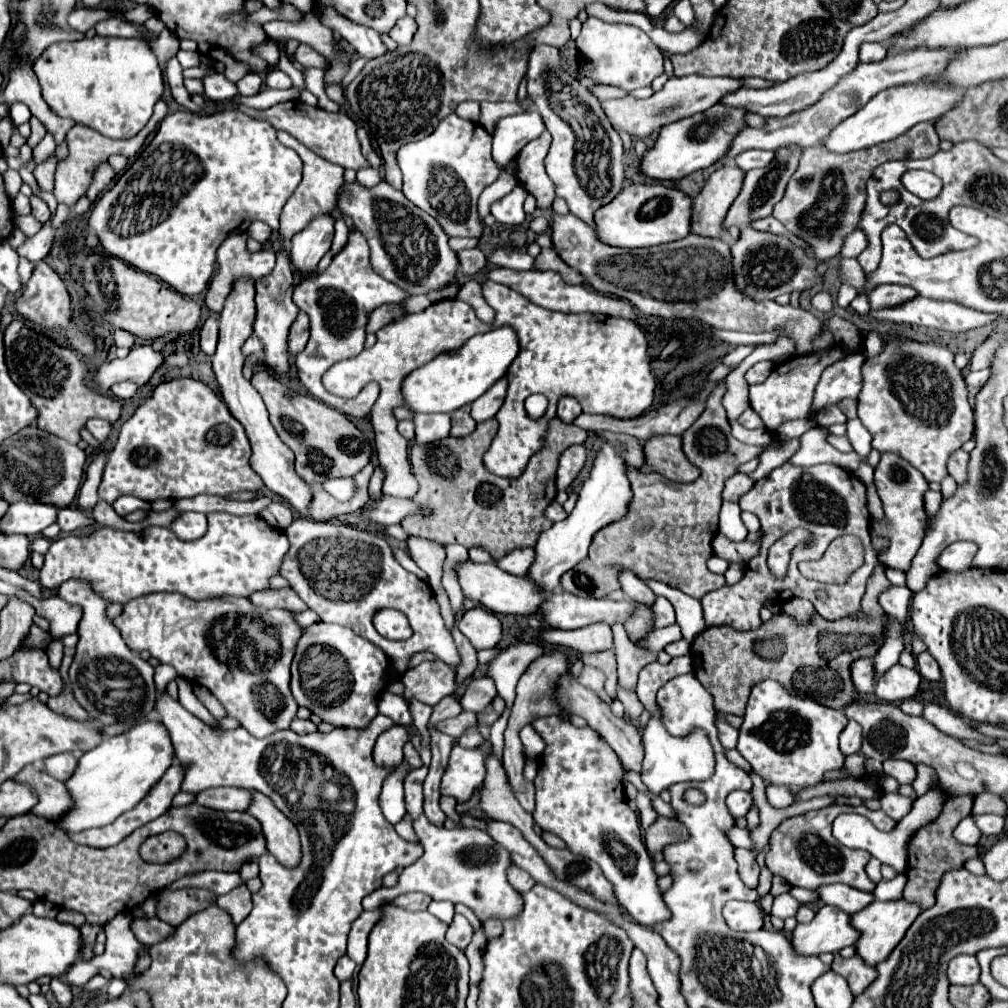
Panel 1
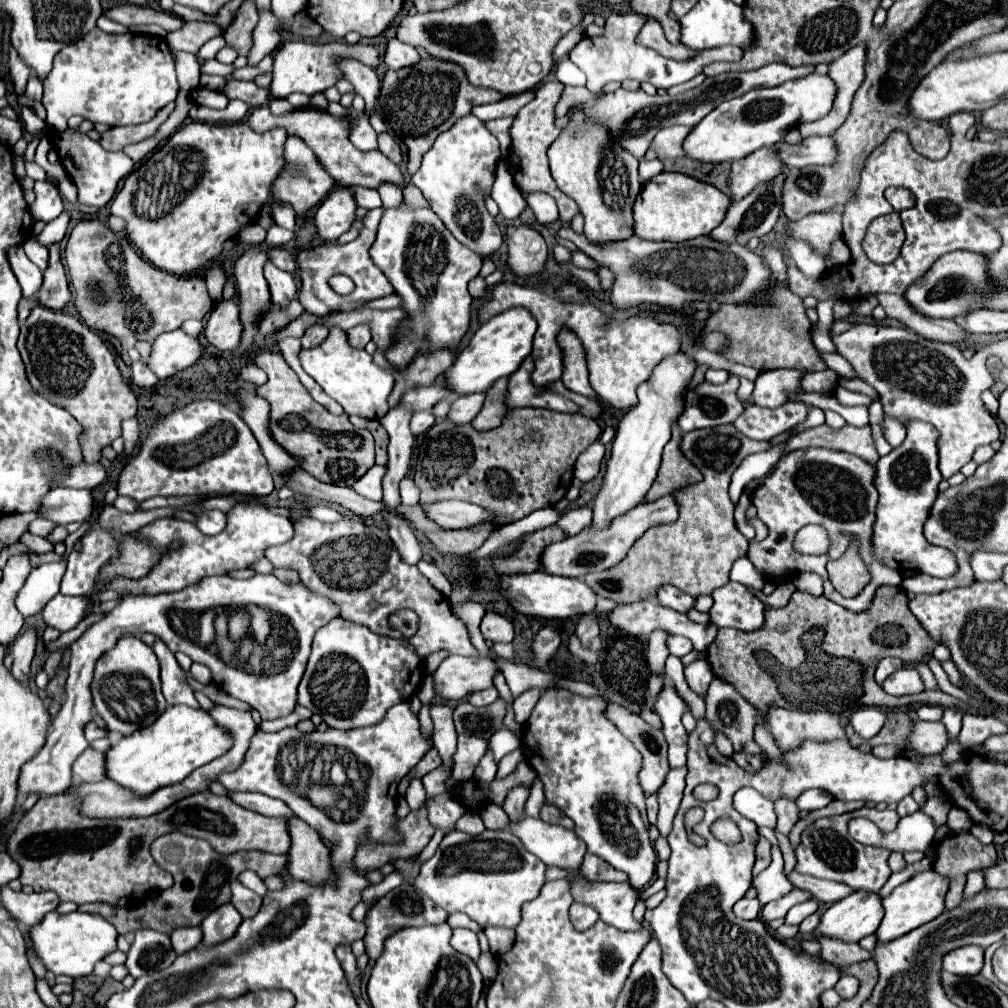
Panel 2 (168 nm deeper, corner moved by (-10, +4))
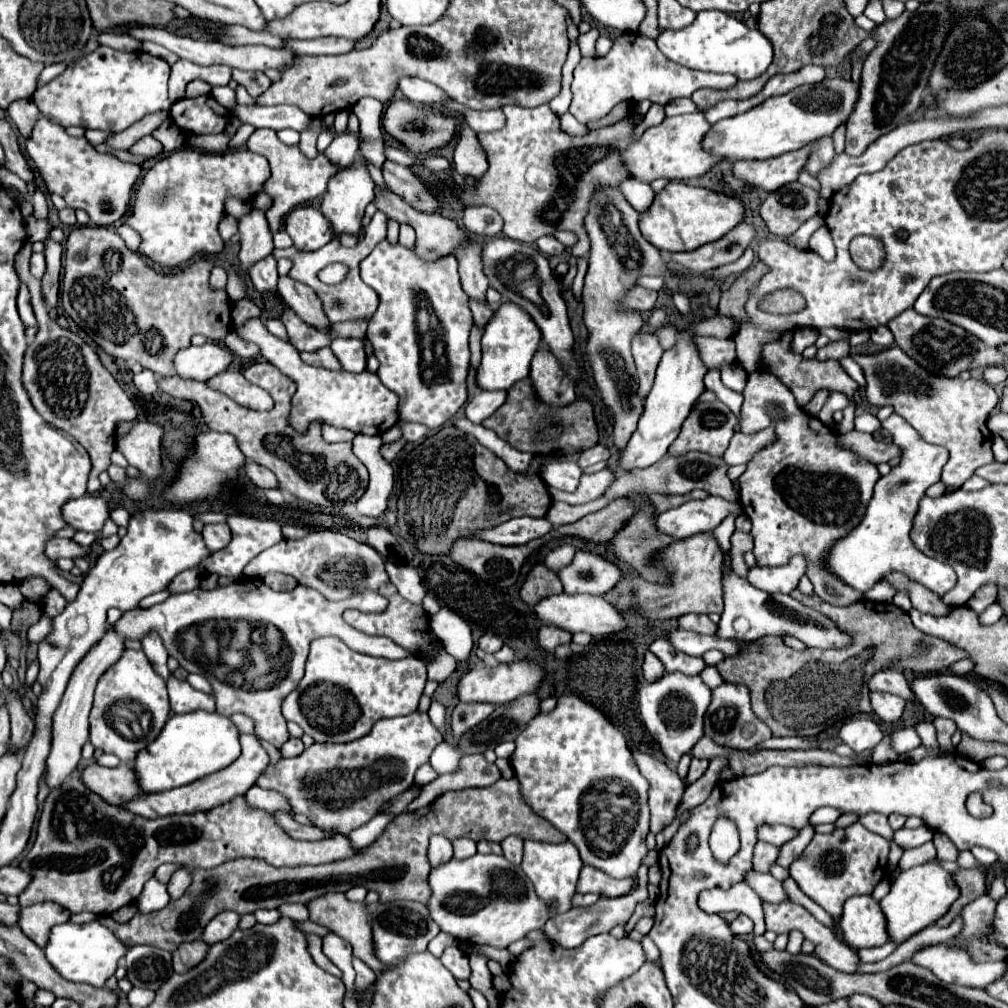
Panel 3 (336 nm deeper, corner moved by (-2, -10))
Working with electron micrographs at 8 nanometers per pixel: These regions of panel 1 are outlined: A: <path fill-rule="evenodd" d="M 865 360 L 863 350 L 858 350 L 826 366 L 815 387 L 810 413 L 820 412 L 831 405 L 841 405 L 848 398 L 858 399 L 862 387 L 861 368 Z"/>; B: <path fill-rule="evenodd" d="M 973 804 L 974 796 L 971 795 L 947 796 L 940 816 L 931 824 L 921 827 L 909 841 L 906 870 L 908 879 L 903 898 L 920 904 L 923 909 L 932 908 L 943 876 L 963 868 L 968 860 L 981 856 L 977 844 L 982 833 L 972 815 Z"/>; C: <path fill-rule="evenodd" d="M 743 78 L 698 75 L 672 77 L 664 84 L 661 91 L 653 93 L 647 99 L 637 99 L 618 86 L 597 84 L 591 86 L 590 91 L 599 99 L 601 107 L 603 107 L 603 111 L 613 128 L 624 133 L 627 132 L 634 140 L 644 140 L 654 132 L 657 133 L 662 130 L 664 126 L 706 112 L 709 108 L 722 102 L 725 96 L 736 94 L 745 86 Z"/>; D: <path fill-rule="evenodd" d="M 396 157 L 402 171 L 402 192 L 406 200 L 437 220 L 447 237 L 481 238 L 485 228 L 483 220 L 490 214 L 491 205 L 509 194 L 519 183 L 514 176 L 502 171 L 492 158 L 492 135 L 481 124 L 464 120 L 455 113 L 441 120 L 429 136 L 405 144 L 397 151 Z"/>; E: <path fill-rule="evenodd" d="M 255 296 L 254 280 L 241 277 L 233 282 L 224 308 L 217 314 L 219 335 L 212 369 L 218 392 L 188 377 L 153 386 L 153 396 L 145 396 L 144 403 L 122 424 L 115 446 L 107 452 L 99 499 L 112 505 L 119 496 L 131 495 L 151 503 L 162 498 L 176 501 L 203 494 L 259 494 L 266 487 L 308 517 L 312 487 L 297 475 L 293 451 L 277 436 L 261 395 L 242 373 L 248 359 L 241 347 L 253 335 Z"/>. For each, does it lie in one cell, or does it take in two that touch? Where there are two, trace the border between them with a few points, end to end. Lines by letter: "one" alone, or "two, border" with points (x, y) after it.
A: one
B: two, border (971, 815), (967, 815), (957, 825), (952, 834), (960, 842), (976, 846)
C: two, border (628, 95), (604, 99), (600, 102)
D: two, border (502, 171), (479, 194), (476, 201), (478, 216), (482, 222)
E: two, border (218, 391), (224, 406), (240, 423), (248, 439), (251, 450), (249, 465), (264, 486)

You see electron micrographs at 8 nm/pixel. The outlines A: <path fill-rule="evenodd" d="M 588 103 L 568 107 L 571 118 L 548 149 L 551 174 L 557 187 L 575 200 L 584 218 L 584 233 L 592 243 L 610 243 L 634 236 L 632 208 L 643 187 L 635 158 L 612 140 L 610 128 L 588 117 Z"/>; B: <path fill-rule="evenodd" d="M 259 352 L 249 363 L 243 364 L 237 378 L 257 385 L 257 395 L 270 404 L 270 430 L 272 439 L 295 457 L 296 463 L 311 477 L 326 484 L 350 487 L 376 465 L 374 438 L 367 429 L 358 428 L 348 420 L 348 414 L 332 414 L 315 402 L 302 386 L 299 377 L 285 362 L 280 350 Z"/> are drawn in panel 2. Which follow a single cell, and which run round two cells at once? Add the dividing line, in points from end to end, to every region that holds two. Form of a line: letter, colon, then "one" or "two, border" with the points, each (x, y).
A: one
B: two, border (252, 362), (266, 375), (266, 380), (257, 387)

